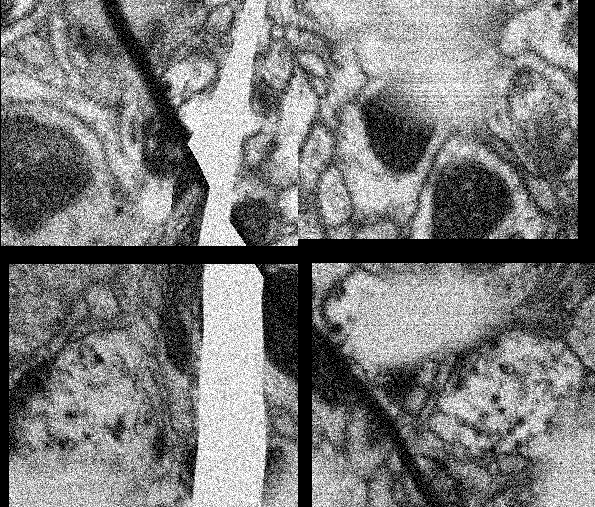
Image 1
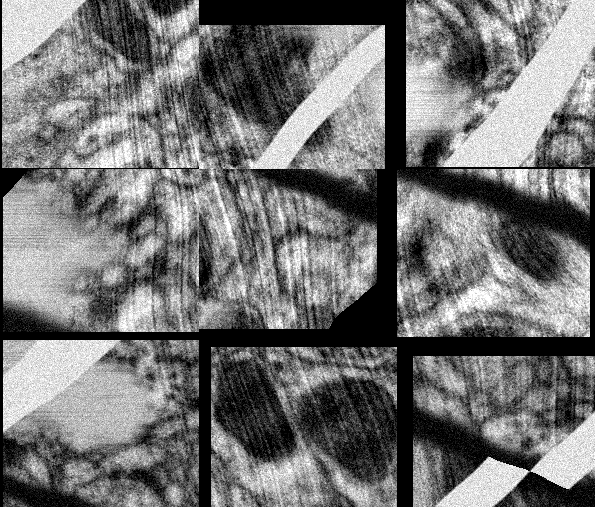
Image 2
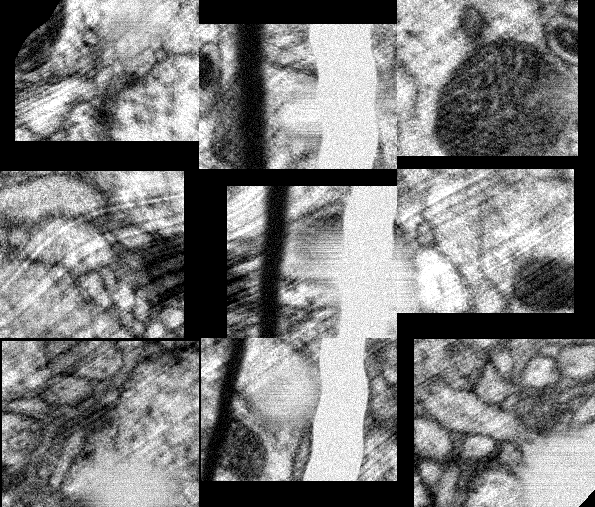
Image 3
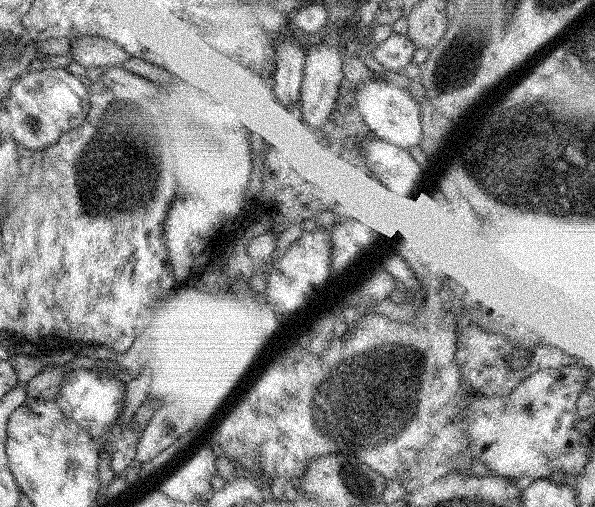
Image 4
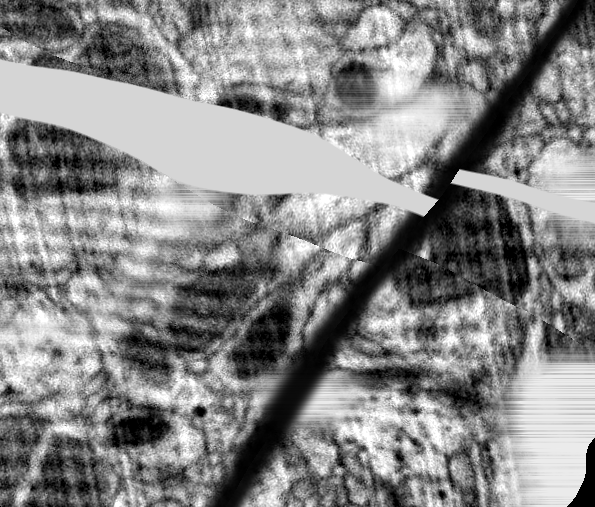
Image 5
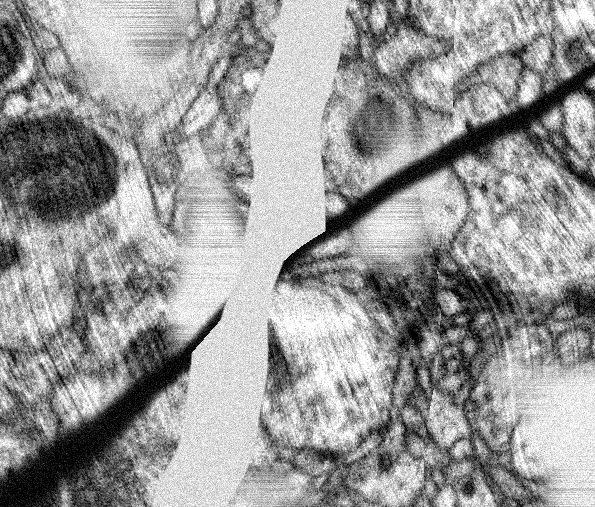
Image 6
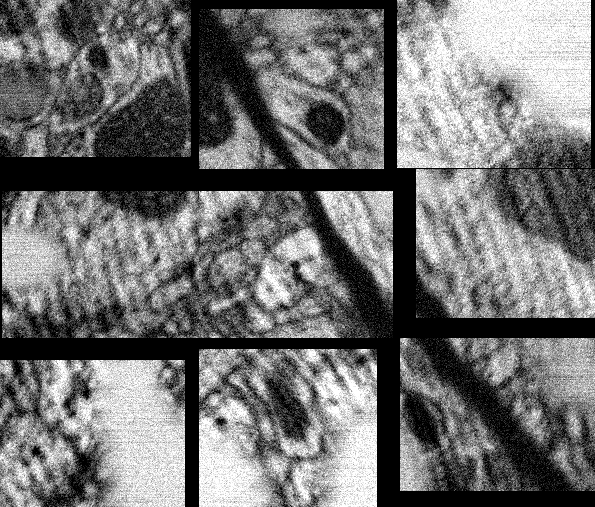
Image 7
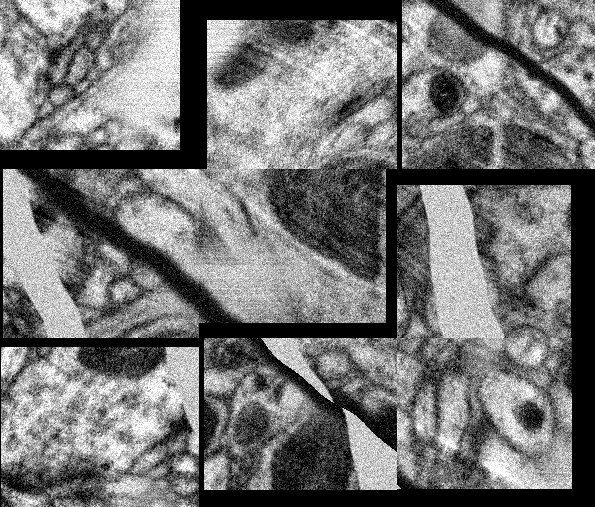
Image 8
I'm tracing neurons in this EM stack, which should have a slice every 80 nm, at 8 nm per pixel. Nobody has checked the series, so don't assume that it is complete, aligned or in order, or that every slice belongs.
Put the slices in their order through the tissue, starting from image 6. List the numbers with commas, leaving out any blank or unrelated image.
6, 3, 4, 8, 7, 5, 2, 1

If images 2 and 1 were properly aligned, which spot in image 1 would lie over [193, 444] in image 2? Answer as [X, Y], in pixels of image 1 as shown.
[507, 491]

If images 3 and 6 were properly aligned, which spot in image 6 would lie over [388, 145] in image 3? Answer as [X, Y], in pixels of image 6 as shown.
[131, 255]

